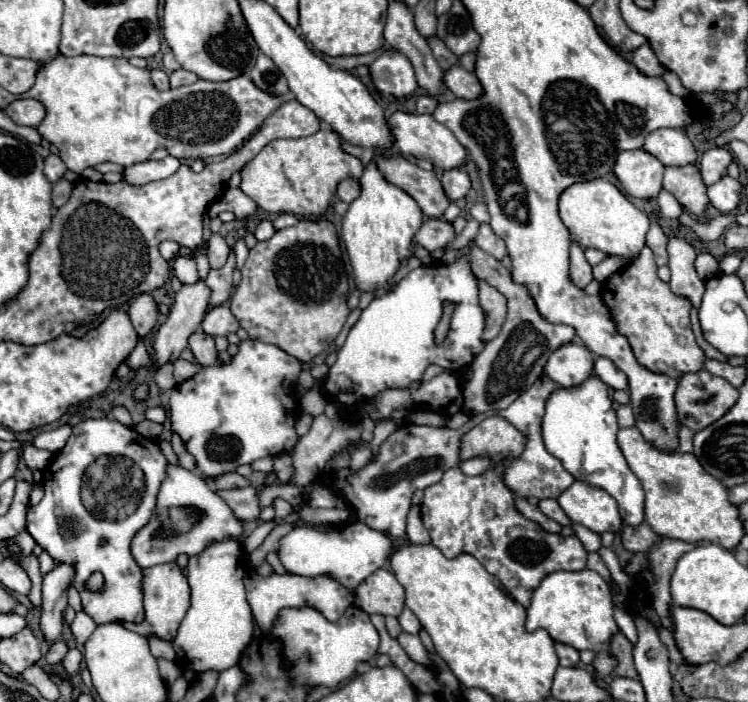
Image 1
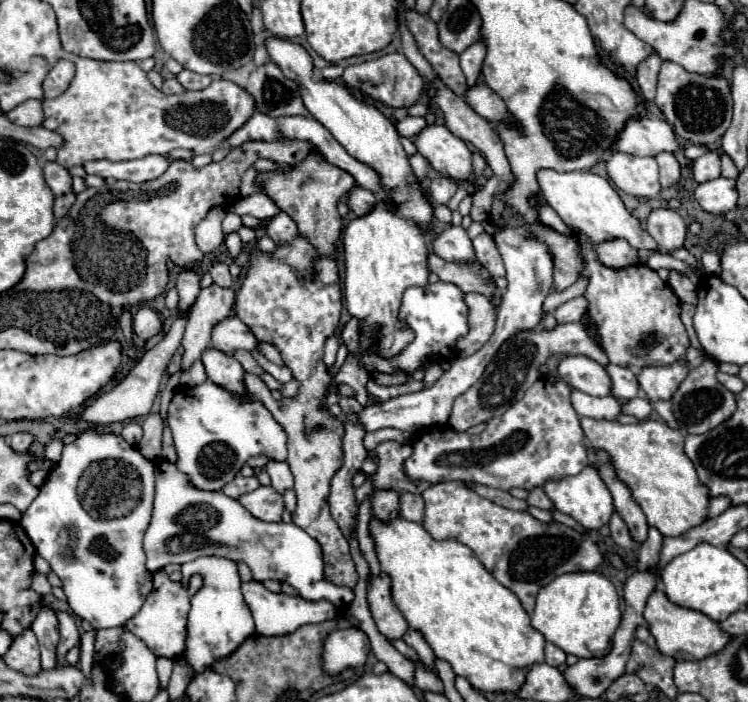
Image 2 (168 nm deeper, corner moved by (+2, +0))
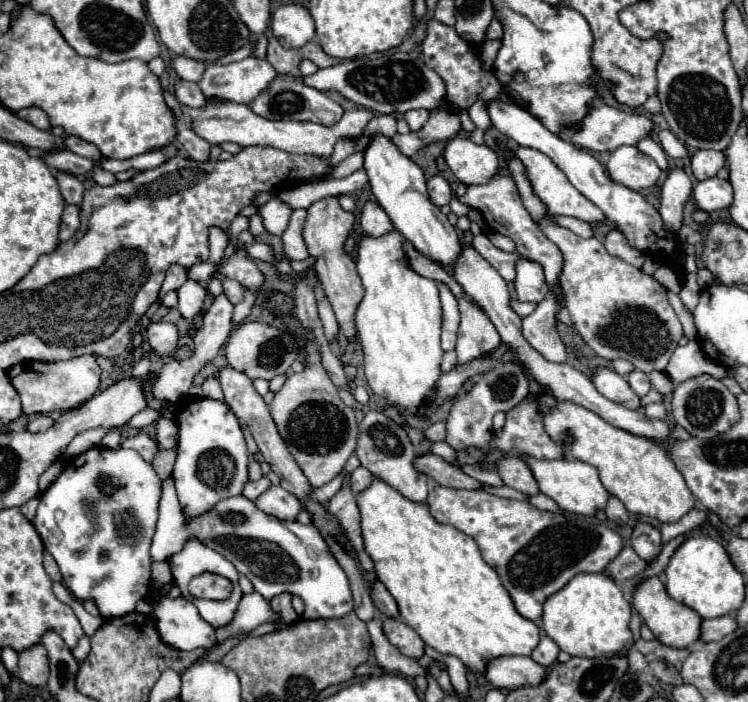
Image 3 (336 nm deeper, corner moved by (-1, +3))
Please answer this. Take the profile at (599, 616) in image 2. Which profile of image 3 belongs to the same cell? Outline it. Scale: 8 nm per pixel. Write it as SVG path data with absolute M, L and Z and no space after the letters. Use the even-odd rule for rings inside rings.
M578 574L544 602L542 630L570 656L600 658L626 654L634 644L630 632L632 606L606 574Z

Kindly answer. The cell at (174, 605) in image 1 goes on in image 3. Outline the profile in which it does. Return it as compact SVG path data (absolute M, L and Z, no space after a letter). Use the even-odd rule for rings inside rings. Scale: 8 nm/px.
M162 596L160 600L156 600L156 606L150 616L156 620L156 628L160 632L160 638L172 648L196 650L196 648L212 648L218 644L214 628L206 620L202 620L202 616L198 614L198 608L186 598L172 600L168 596Z

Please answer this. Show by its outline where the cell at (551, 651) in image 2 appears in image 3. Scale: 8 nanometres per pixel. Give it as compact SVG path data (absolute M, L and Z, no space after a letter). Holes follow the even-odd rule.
M546 634L540 638L540 644L532 650L532 654L530 654L530 658L534 660L534 662L538 662L540 666L552 666L554 662L556 662L556 656L558 656L558 652L560 652L560 648L558 648L558 644L552 640L552 638L548 638Z

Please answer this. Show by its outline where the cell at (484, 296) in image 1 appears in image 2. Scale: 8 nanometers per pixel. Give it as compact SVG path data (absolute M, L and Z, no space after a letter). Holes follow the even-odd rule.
M467 293L465 303L469 305L469 335L457 341L459 357L473 355L487 343L487 339L495 329L495 317L497 317L497 309L485 295Z

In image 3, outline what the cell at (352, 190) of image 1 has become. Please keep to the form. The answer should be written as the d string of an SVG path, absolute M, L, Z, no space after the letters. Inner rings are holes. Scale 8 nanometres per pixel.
M366 202L364 204L362 216L360 216L360 224L362 224L362 230L372 238L380 238L380 236L384 236L384 234L394 230L388 214L376 202Z

